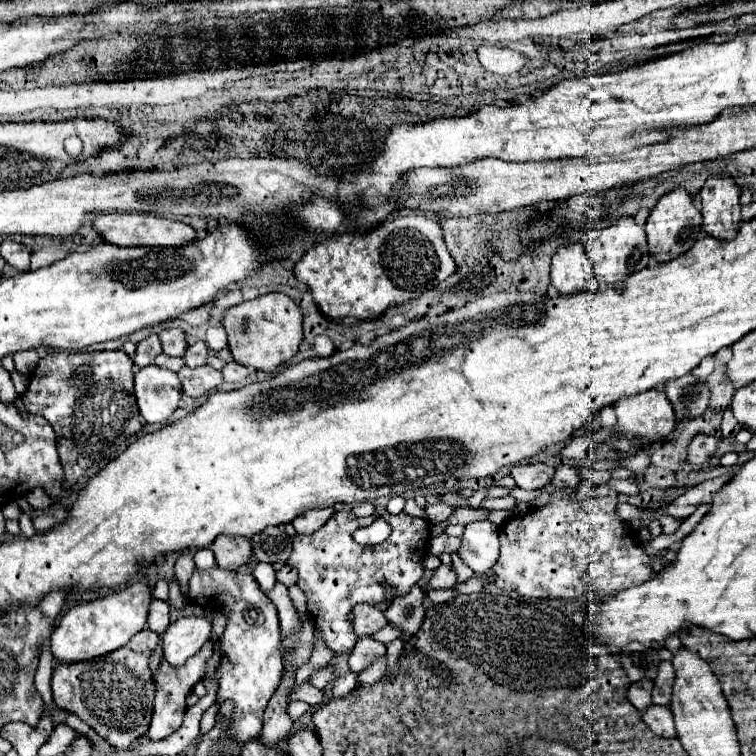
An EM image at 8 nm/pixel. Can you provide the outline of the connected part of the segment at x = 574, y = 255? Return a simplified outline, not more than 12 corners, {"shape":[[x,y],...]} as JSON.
{"shape":[[583,243],[555,251],[551,285],[561,295],[597,291]]}

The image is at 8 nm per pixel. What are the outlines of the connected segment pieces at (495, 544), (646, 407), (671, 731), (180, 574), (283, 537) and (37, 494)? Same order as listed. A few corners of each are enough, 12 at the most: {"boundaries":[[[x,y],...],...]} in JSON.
{"boundaries":[[[465,527],[459,557],[475,573],[489,573],[499,557],[499,527]],[[657,389],[613,407],[615,431],[665,443],[677,427],[673,405]],[[649,705],[641,719],[661,737],[677,735],[669,707]],[[185,549],[175,563],[175,577],[183,595],[195,569],[193,549]],[[267,527],[251,537],[255,559],[285,563],[291,537],[283,527]],[[33,489],[27,501],[37,511],[45,511],[51,505],[51,499],[43,489]]]}

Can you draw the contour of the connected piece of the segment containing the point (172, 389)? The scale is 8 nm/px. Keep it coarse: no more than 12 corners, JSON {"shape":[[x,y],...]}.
{"shape":[[147,365],[135,397],[147,423],[173,417],[183,395],[177,373]]}

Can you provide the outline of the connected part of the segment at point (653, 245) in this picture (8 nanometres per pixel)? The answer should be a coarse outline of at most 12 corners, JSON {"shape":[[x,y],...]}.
{"shape":[[685,189],[669,191],[645,223],[659,263],[685,253],[701,233],[701,211]]}

